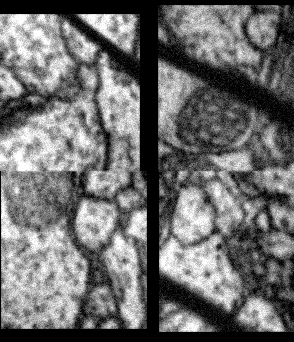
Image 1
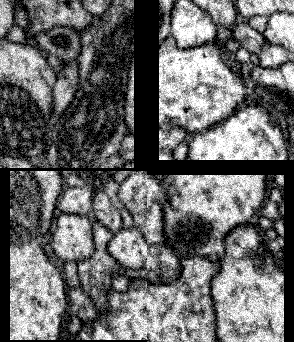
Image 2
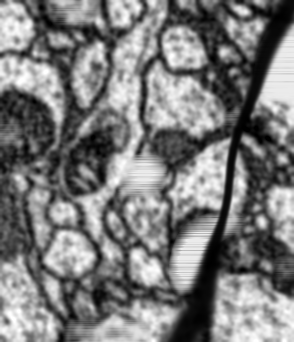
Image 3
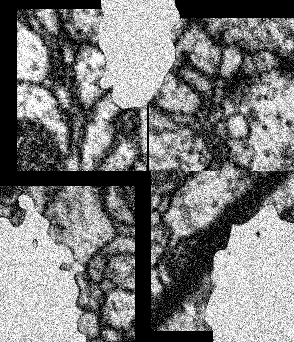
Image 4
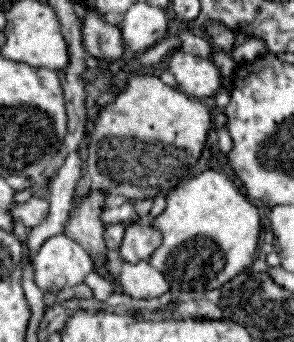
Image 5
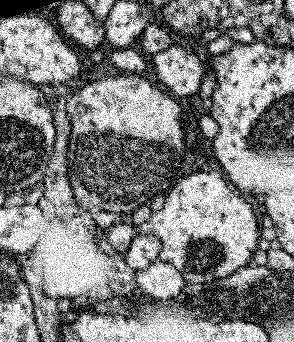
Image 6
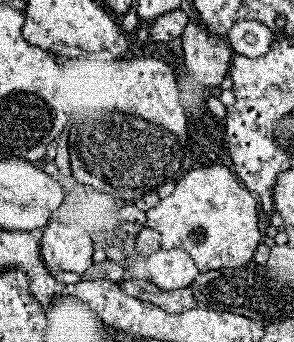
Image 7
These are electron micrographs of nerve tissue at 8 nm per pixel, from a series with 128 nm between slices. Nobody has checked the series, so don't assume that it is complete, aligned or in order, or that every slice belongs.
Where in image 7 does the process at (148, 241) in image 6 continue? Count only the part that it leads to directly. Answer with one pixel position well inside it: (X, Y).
(148, 241)

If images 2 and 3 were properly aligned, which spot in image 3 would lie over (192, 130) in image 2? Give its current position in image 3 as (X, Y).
(185, 151)

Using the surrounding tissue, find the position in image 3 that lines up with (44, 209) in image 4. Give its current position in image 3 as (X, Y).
(64, 171)

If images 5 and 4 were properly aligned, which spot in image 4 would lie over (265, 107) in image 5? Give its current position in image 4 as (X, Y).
(250, 126)

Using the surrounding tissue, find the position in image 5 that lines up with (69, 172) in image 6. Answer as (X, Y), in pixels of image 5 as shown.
(72, 164)

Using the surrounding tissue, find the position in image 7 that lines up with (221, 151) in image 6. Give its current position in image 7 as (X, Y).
(237, 142)

